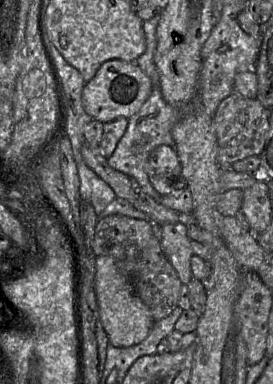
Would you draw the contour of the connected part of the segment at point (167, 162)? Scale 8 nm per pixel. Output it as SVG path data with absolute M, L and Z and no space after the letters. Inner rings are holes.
M161 145L149 155L144 170L154 189L161 195L169 195L187 187L182 168L173 146Z

